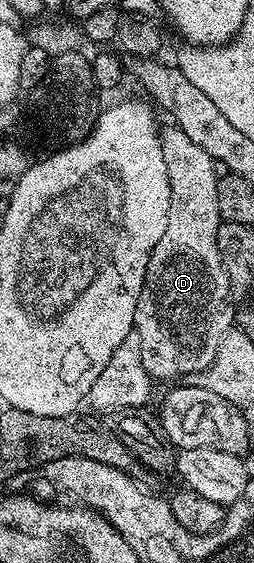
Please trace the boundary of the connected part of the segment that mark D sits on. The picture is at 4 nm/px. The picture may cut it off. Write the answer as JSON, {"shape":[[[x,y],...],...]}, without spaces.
{"shape":[[[167,125],[162,128],[161,131],[161,149],[165,153],[165,169],[169,169],[169,189],[171,190],[171,206],[172,210],[169,213],[169,225],[165,225],[165,233],[161,237],[161,241],[157,241],[157,245],[153,249],[153,253],[149,257],[149,265],[147,266],[147,272],[145,273],[145,281],[143,282],[143,288],[141,289],[141,297],[137,301],[137,309],[135,310],[135,326],[133,330],[137,333],[141,333],[141,357],[145,364],[145,369],[151,374],[152,380],[159,381],[159,379],[175,379],[171,381],[179,381],[179,379],[184,375],[184,377],[190,377],[193,375],[198,375],[199,372],[205,370],[208,365],[215,360],[217,357],[217,349],[221,349],[221,341],[225,341],[225,337],[233,329],[233,324],[235,322],[235,306],[231,304],[231,290],[229,289],[229,277],[227,276],[227,270],[223,268],[223,262],[221,261],[221,253],[219,252],[219,246],[217,245],[217,229],[220,225],[219,210],[217,209],[217,185],[219,184],[220,176],[215,175],[215,170],[217,170],[217,164],[213,157],[209,157],[209,153],[205,153],[205,149],[201,149],[201,145],[196,145],[189,136],[187,136],[180,127],[174,125]]]}

